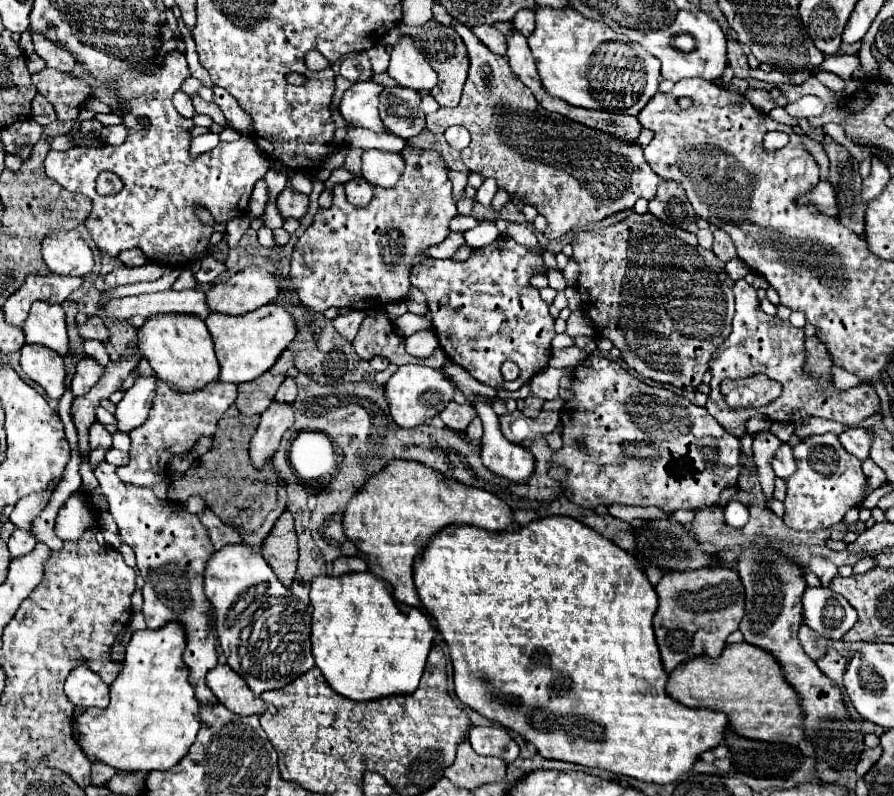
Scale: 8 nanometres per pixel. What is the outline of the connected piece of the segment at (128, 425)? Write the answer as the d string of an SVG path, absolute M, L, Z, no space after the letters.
M140 377L136 383L124 393L122 401L116 405L114 417L116 427L120 433L130 433L132 429L140 427L146 421L152 397L154 397L154 383L158 377Z

